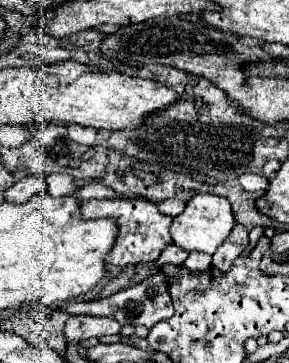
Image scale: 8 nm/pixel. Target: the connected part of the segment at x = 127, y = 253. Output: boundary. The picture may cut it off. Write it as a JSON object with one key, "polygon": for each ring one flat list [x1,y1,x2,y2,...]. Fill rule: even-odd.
{"polygon":[[91,199,81,203,81,215,85,219,97,219,97,217,113,217,119,225,119,235,115,241,113,251,107,255,109,265,139,265,139,263,149,263,155,261,161,251,173,241,169,235,169,227,173,217,163,215,155,203,147,199]]}

